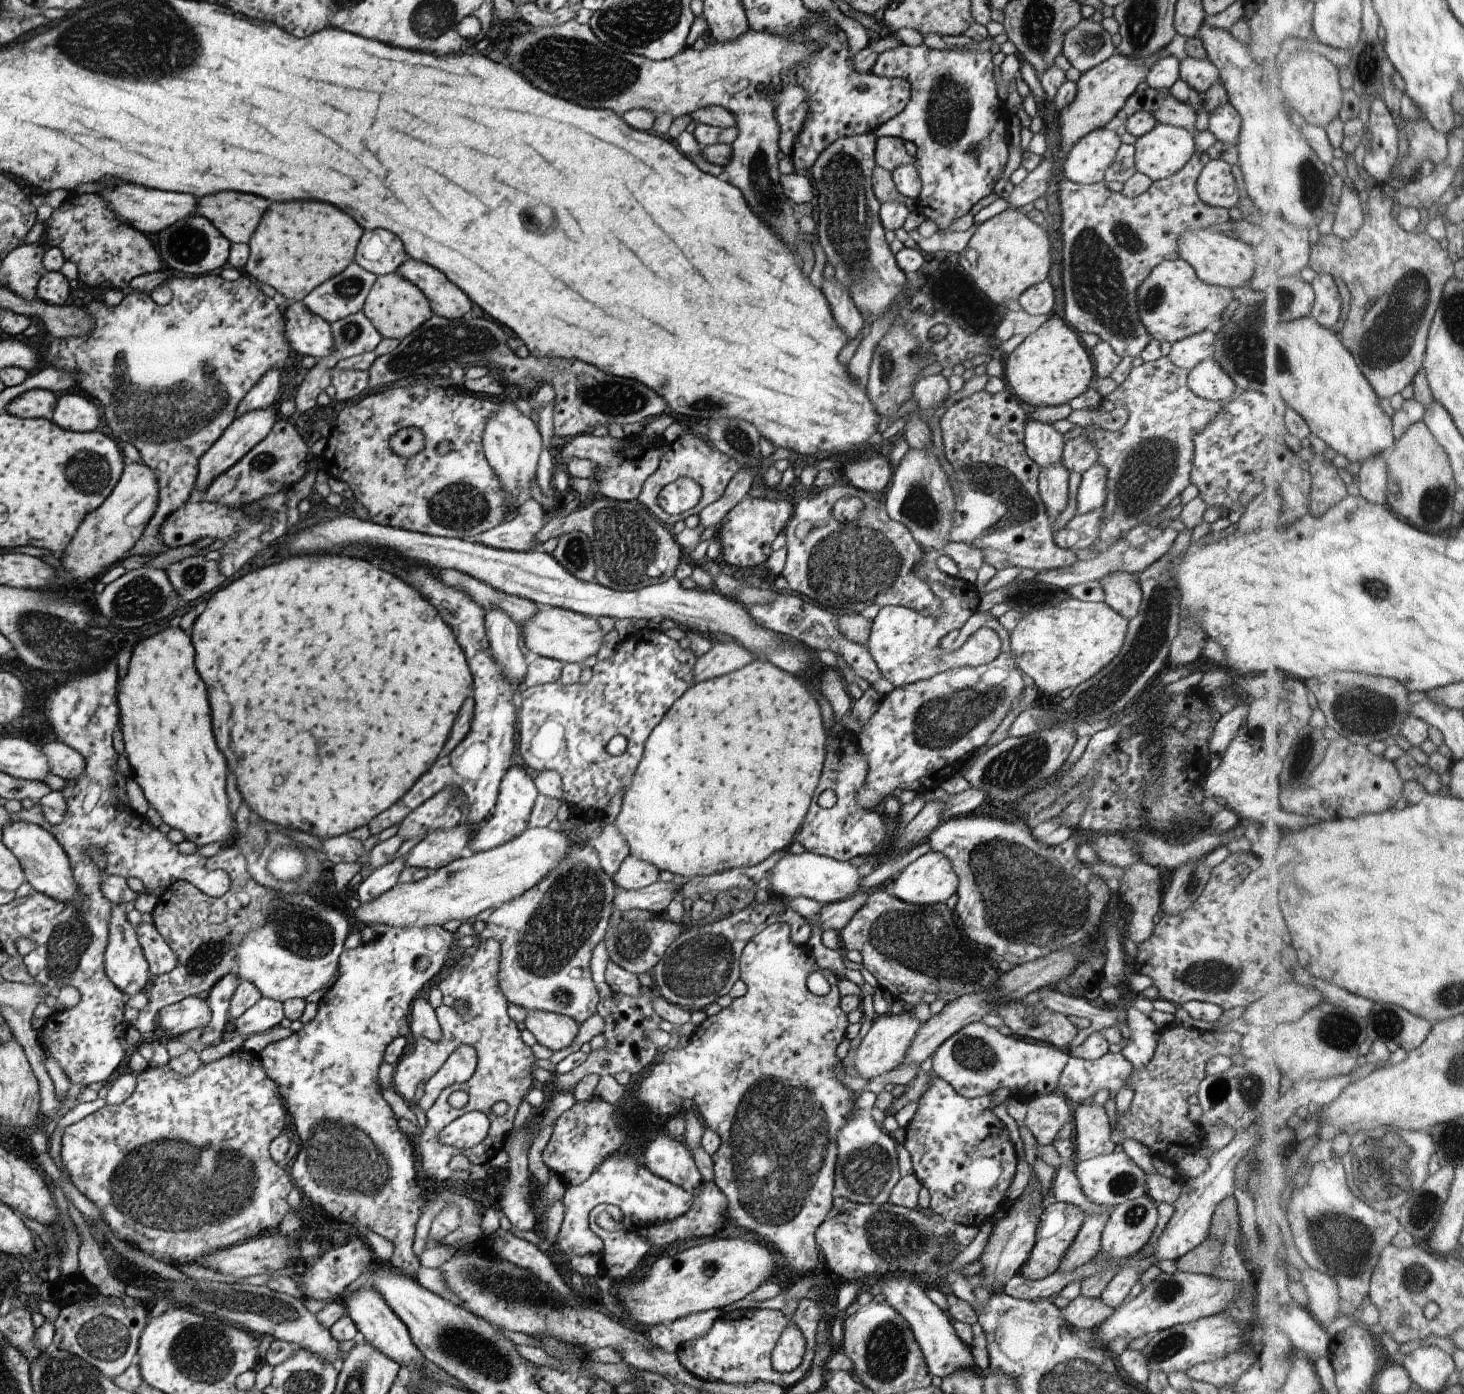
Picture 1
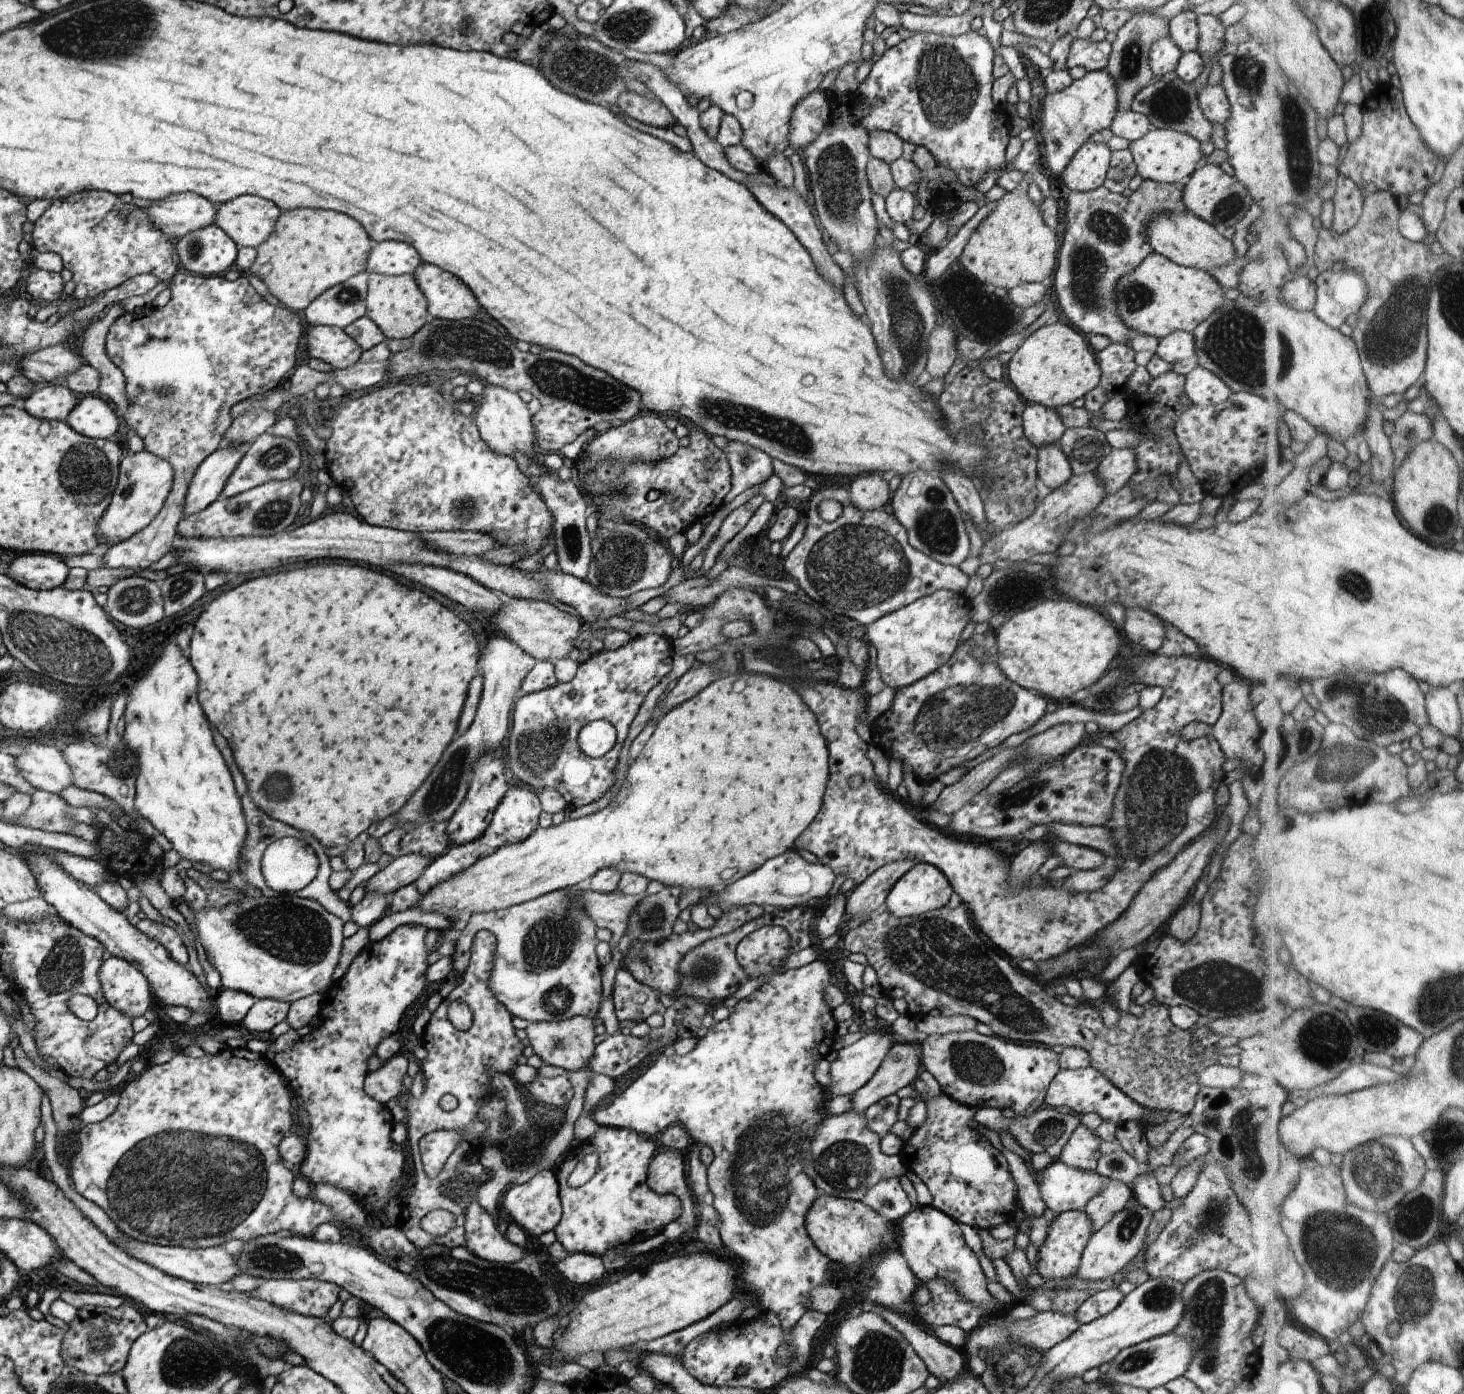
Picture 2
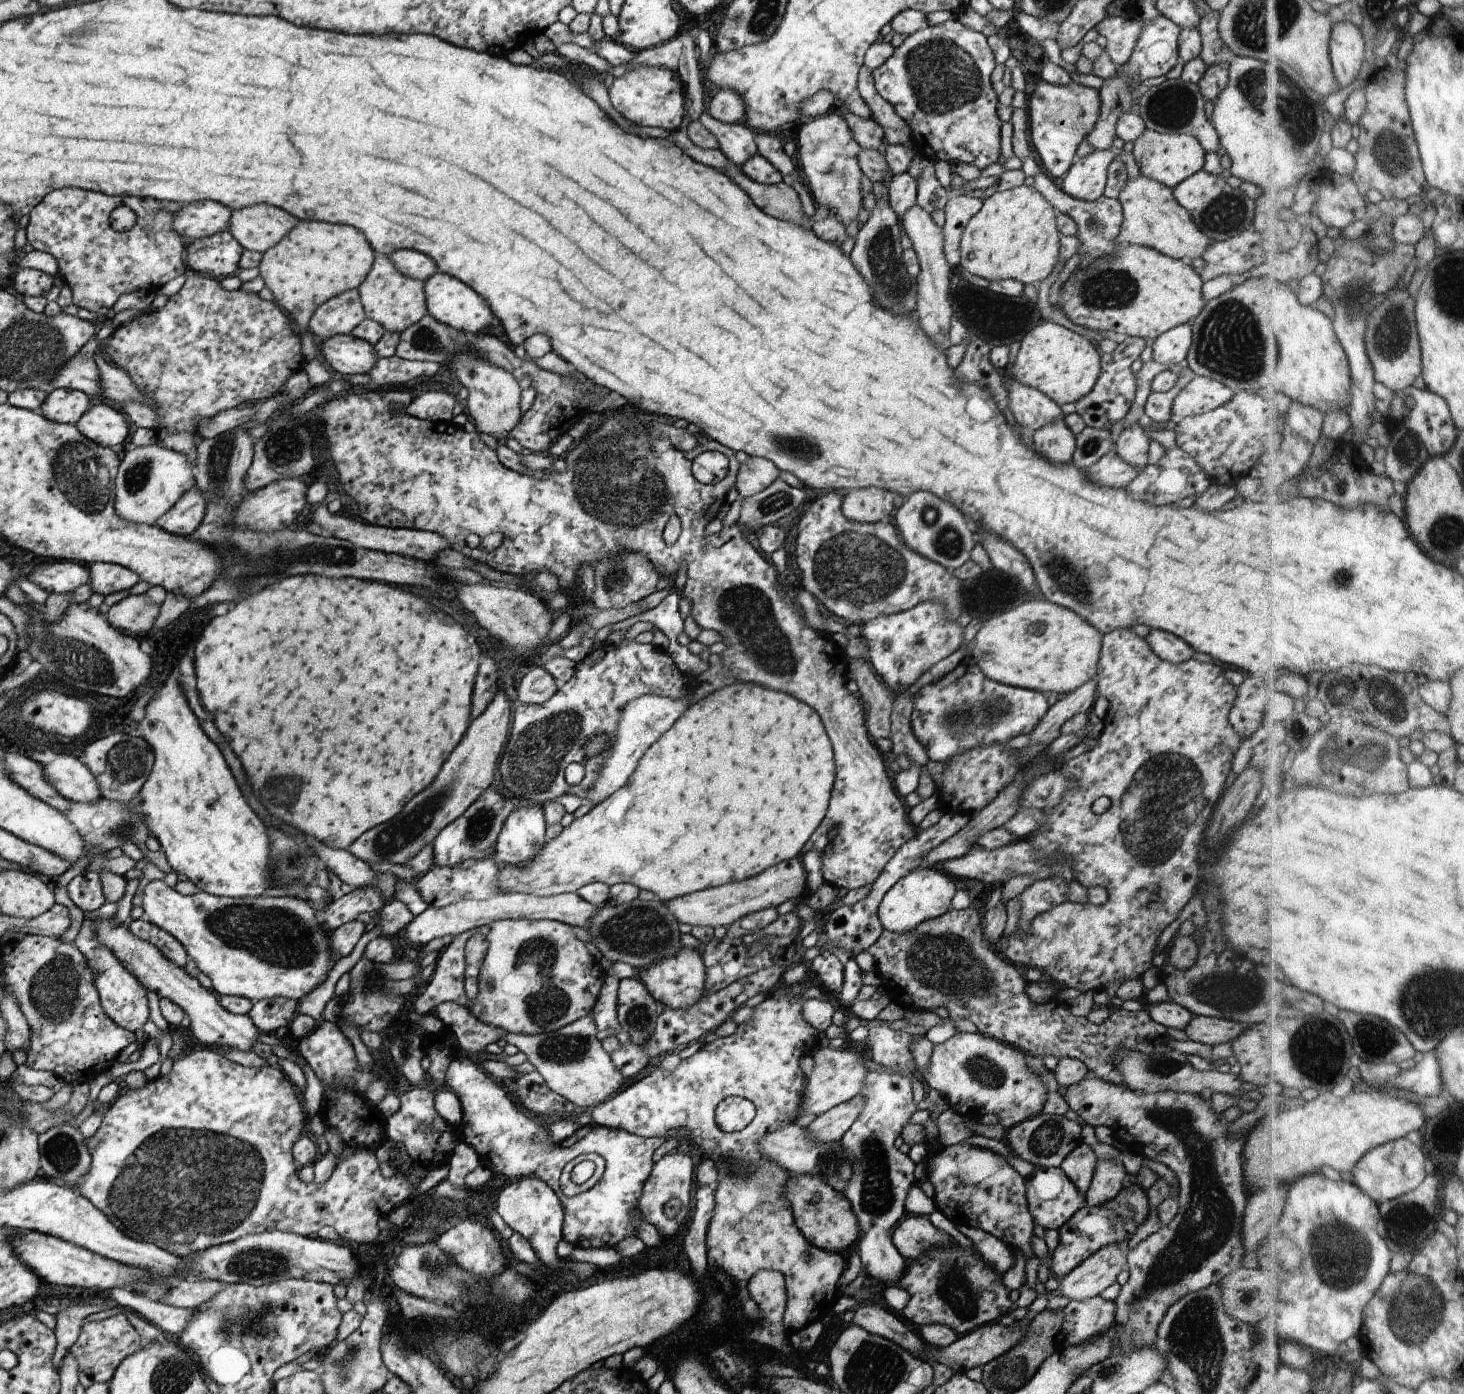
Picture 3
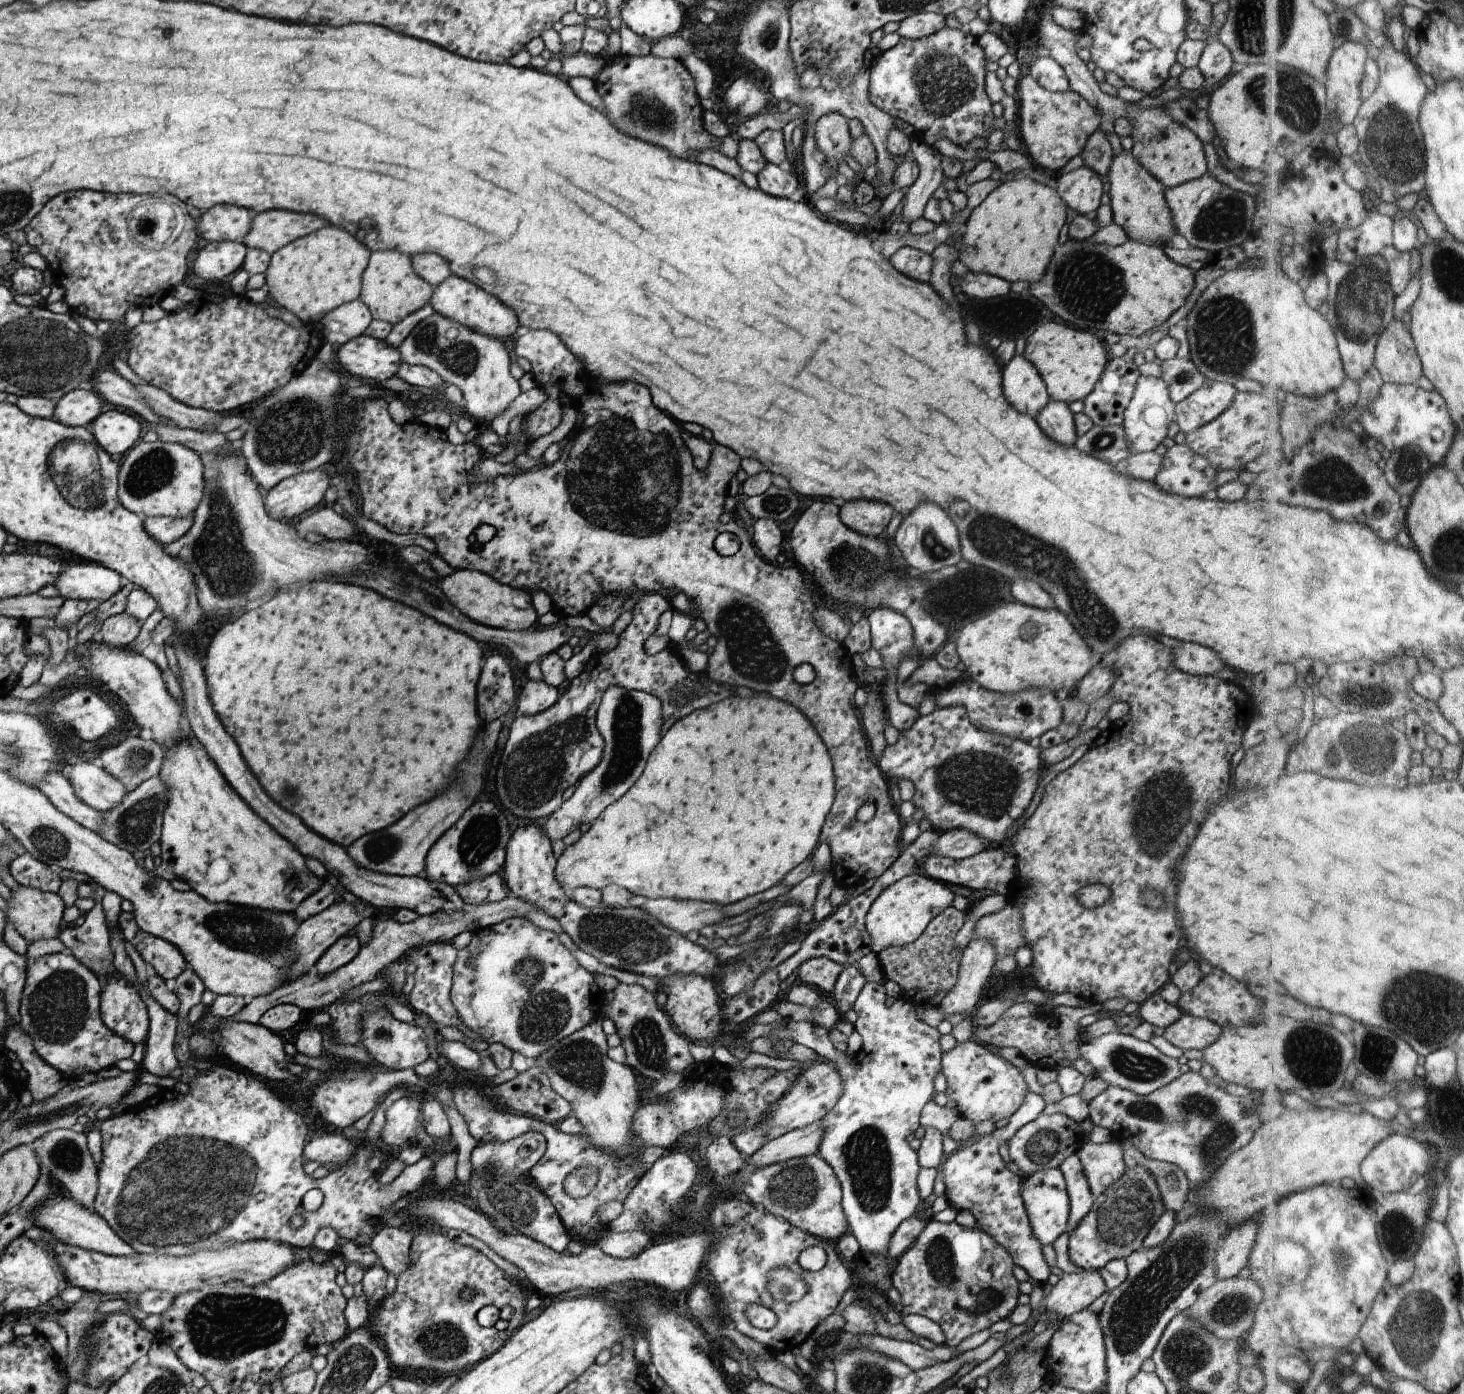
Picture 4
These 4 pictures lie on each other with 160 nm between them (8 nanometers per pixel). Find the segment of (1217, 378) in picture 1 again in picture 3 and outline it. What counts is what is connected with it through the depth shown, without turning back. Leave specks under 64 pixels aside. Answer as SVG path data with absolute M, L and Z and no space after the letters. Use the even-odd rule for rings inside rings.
M1196 375L1174 399L1172 412L1180 418L1210 412L1226 404L1234 393L1221 382Z

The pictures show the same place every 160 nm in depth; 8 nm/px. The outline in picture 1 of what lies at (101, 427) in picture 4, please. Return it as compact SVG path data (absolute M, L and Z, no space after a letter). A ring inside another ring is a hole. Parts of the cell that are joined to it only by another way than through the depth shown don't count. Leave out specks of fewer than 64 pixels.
M64 394L59 406L52 412L52 421L64 429L76 432L92 432L100 422L105 422L101 407L94 399L80 394Z

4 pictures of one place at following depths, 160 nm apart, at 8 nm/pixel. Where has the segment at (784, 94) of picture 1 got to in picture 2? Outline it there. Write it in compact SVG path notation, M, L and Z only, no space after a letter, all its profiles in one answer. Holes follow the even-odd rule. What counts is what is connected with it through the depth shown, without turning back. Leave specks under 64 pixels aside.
M809 92L791 112L788 144L792 150L805 150L830 122L831 108L826 93Z

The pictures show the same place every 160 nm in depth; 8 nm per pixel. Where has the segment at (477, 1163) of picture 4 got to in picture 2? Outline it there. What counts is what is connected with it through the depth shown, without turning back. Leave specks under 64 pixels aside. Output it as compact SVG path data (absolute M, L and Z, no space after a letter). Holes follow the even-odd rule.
M545 1167L541 1172L530 1175L526 1183L512 1187L504 1198L502 1210L505 1211L506 1216L512 1217L516 1224L522 1225L524 1229L531 1232L534 1238L538 1238L543 1232L553 1230L561 1219L559 1183L555 1173L554 1168ZM590 1253L570 1255L560 1260L558 1269L568 1282L578 1286L588 1286L600 1280L607 1271L601 1257Z

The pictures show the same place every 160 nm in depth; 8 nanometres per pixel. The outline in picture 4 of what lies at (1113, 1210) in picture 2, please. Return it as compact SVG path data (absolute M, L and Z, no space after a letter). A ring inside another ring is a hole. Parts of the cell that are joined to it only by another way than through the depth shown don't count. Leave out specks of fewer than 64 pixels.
M1088 1141L1082 1144L1076 1154L1082 1162L1088 1186L1095 1198L1119 1180L1128 1169L1123 1160L1122 1148L1115 1141L1105 1144Z

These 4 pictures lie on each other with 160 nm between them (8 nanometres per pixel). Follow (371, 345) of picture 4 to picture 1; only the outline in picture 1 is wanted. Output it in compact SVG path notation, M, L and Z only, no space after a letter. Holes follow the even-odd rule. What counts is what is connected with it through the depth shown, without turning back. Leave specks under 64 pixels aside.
M303 302L287 303L287 338L298 354L322 360L336 352L331 323L312 313Z

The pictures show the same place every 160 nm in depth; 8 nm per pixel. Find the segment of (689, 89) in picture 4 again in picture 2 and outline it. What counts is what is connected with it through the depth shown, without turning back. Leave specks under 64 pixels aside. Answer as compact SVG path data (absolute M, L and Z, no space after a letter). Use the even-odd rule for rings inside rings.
M624 91L619 96L616 106L630 118L648 124L648 126L670 127L677 123L675 116L663 104L639 95L633 91Z

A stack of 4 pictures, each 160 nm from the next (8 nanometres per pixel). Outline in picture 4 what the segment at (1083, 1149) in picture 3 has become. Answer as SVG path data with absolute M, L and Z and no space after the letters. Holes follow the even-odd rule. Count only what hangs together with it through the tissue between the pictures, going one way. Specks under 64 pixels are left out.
M1076 1153L1068 1156L1059 1170L1063 1173L1070 1200L1070 1217L1065 1231L1070 1234L1080 1226L1082 1218L1088 1215L1094 1205L1095 1197L1090 1191L1082 1162Z

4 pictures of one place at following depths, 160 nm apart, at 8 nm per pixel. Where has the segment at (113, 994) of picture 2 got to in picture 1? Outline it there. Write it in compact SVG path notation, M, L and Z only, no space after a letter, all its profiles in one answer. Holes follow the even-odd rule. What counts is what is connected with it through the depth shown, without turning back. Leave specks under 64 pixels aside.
M113 904L112 912L109 922L109 935L110 942L106 951L106 963L104 968L106 969L107 976L111 978L112 984L124 992L126 996L134 997L136 992L140 992L148 978L150 978L150 972L148 972L148 962L142 954L142 948L136 940L136 930L134 926L128 922L128 916L126 914L125 904Z

